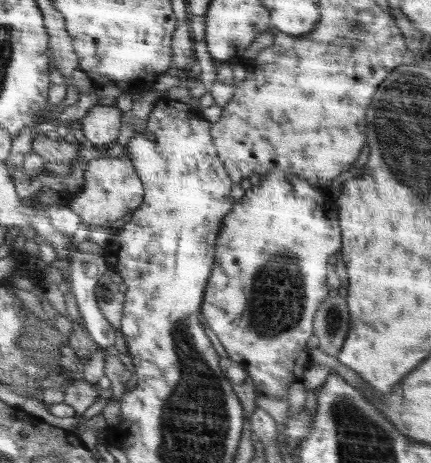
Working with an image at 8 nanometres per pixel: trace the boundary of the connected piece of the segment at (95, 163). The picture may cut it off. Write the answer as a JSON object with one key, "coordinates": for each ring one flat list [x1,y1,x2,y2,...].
{"coordinates":[[103,156,87,161,83,185,65,199,65,205,79,216,81,224,92,228,109,227,143,204,144,188,129,157]]}

